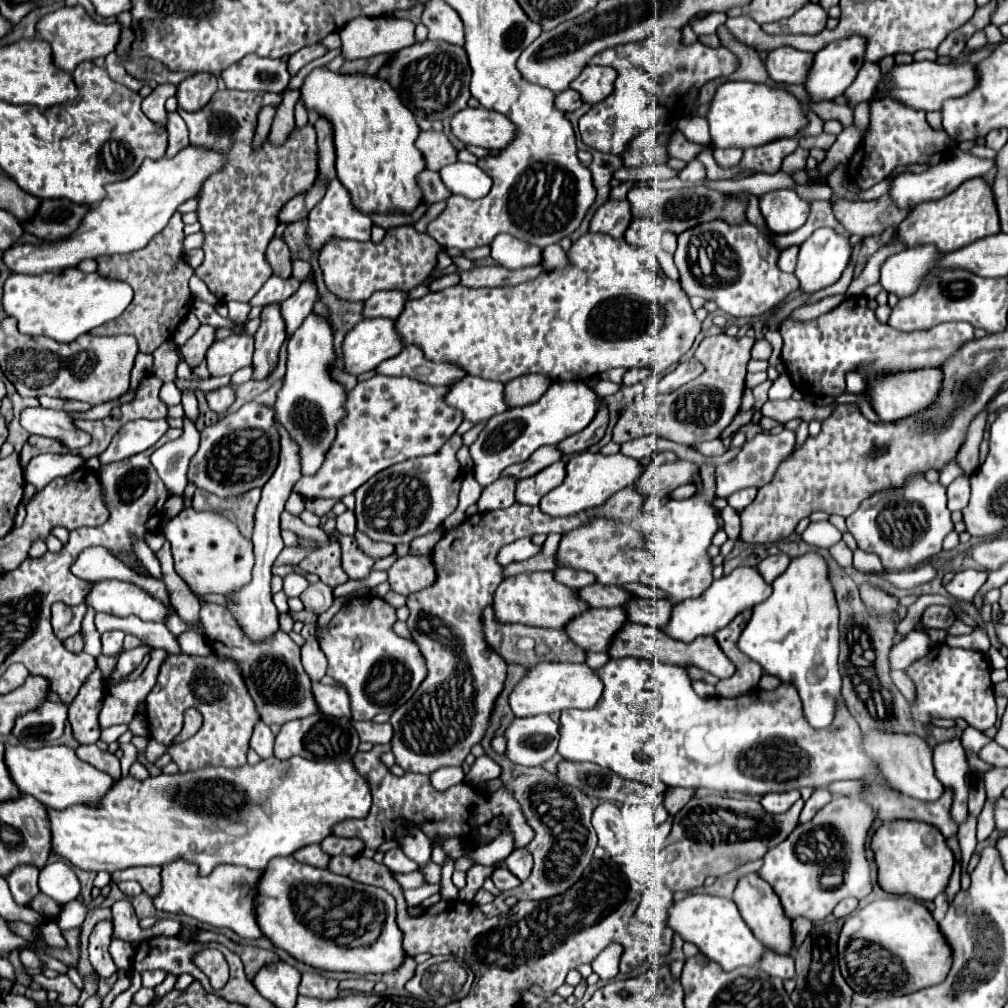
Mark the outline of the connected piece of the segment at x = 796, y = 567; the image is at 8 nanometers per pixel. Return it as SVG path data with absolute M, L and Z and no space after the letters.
M806 553L798 559L792 559L788 569L772 583L772 589L772 595L754 607L752 619L738 637L738 649L754 659L764 673L776 675L784 683L790 683L798 689L804 705L804 717L810 727L828 729L842 697L842 677L838 671L838 607L828 581L826 561L818 553Z

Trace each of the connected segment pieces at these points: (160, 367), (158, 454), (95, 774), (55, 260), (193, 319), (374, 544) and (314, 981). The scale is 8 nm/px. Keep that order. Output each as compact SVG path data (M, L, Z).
M166 341L162 343L154 353L154 367L152 367L152 373L154 375L160 375L160 379L164 383L170 383L176 379L176 367L178 367L178 355L176 355L176 347Z
M184 415L184 433L152 453L152 465L160 479L172 491L172 495L182 495L186 487L188 461L198 449L198 429L190 417Z
M6 745L6 765L12 781L20 787L20 791L34 795L40 803L54 807L56 811L66 809L74 803L98 803L98 799L102 799L102 795L106 795L106 791L110 791L110 787L116 783L116 779L110 779L106 771L96 771L94 767L90 767L90 763L76 757L74 749L64 745L40 749Z
M188 145L172 159L146 159L136 175L126 181L110 183L106 187L106 199L94 205L80 227L66 239L42 245L16 245L4 251L4 265L12 273L40 275L42 271L62 271L66 267L76 267L82 259L96 259L98 255L116 255L130 253L146 247L146 243L158 235L168 219L176 213L178 205L196 197L204 185L204 181L220 173L226 167L226 153L210 147Z
M190 311L182 323L179 324L173 335L173 338L178 344L179 348L182 347L182 345L184 345L184 343L186 343L186 341L192 337L192 335L194 335L200 325L201 323L198 318L192 311Z
M356 531L356 541L358 541L358 547L372 559L382 559L382 557L388 557L392 553L392 545L390 543L378 543L378 541L372 541L368 535Z
M304 973L298 991L304 997L332 1001L332 999L338 997L338 981L336 979L326 979L318 973Z

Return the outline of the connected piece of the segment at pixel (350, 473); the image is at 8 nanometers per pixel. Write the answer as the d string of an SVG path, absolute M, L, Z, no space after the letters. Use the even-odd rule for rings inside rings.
M374 375L366 381L360 381L346 395L346 403L344 403L346 417L342 417L342 423L338 423L338 435L330 445L330 451L326 451L326 459L322 467L314 475L302 475L292 491L302 495L304 499L342 499L344 495L354 493L372 475L380 473L382 469L388 469L394 463L436 453L444 445L444 441L450 439L450 435L458 429L458 425L464 419L460 411L444 403L444 393L446 393L446 387L432 387L432 385L414 381L410 377Z

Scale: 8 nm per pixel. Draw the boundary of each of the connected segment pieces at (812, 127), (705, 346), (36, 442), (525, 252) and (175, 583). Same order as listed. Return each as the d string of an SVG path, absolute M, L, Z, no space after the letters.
M808 111L806 117L808 117L808 125L800 131L800 137L802 137L802 135L818 135L818 133L822 131L824 121L822 121L814 111Z
M725 333L706 337L694 353L694 357L704 365L704 373L698 379L668 393L666 397L660 397L654 413L652 411L644 413L645 410L641 410L641 406L637 406L640 407L638 412L636 407L635 412L632 407L625 408L613 429L612 441L622 445L624 441L636 439L640 435L652 435L652 433L682 445L694 445L698 441L718 439L722 431L732 423L736 413L740 411L746 365L750 361L752 345L754 339L748 337L736 339Z
M30 435L28 443L22 447L22 453L20 453L22 467L26 467L26 463L40 453L68 453L68 447L62 447L62 443L58 443L56 439L46 439L42 435Z
M506 233L496 235L490 249L492 249L492 259L506 269L522 269L542 263L540 247Z
M168 541L164 543L164 547L156 553L158 561L162 565L162 581L166 583L170 595L172 595L172 605L178 609L180 619L184 619L184 623L188 625L198 625L200 619L200 601L192 595L192 591L186 587L186 581L182 577L176 575L174 567L172 567L172 555L170 555L170 545Z

